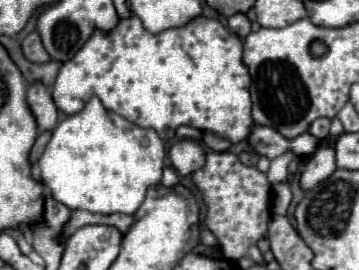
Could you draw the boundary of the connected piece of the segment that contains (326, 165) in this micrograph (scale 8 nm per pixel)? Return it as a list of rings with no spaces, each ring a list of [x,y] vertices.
[[[325,145],[315,155],[311,155],[307,159],[305,171],[301,175],[301,187],[303,189],[313,189],[317,183],[327,179],[335,169],[337,169],[335,149],[333,149],[333,145]]]

